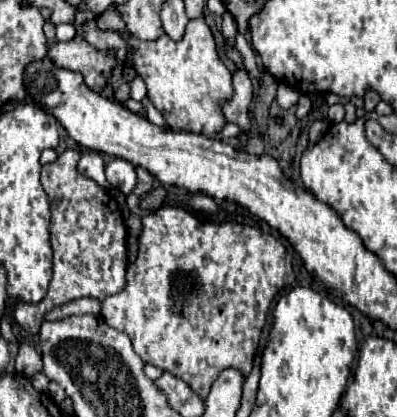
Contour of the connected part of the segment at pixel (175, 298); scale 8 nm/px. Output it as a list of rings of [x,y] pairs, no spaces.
[[[162,206],[142,218],[136,262],[126,272],[124,290],[102,302],[102,318],[132,340],[134,352],[144,362],[174,374],[190,384],[200,398],[206,398],[214,378],[222,370],[236,368],[242,376],[250,374],[270,304],[278,290],[284,290],[292,282],[294,272],[286,248],[272,234],[230,222],[202,224],[182,208]]]

